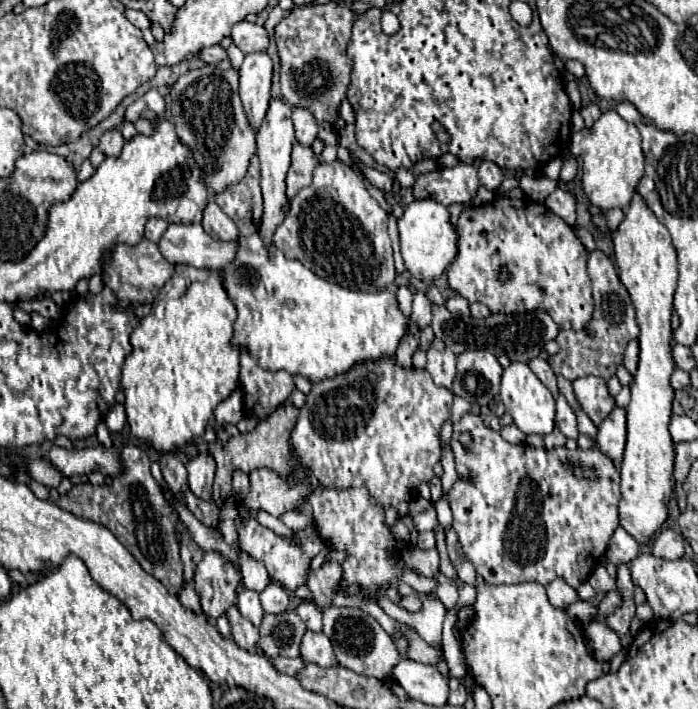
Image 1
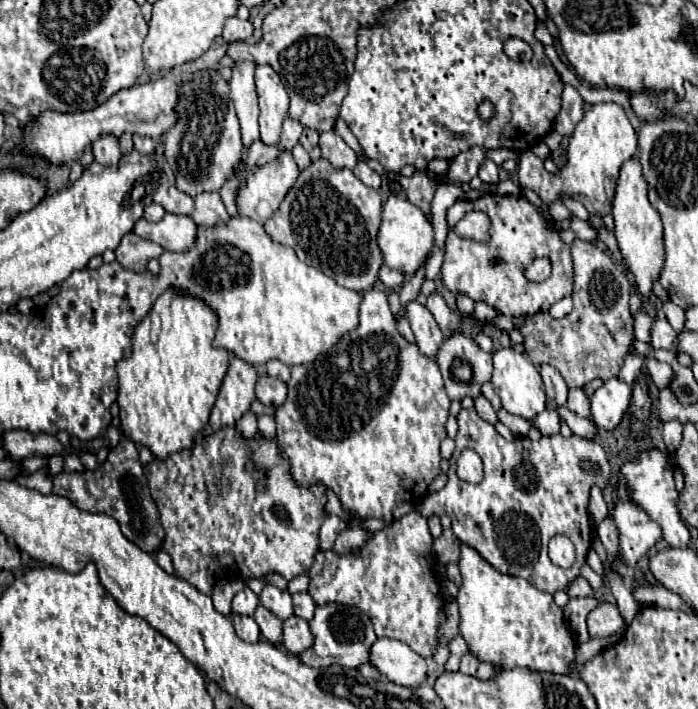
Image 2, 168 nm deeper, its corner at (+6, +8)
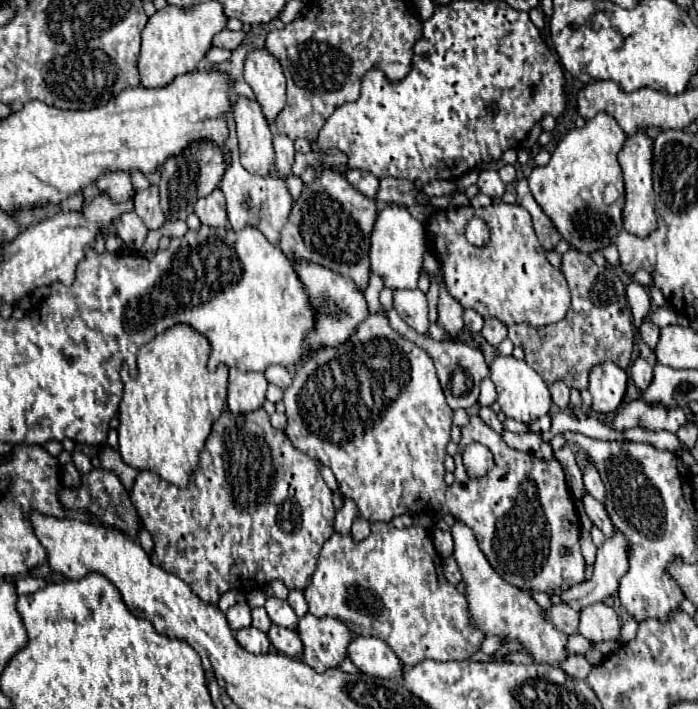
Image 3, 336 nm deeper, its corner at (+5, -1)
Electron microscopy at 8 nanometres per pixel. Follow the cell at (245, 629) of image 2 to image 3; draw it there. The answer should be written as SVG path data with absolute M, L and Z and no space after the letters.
M247 627L247 629L239 629L237 631L237 641L239 645L249 651L249 653L265 653L267 651L267 635L261 633L255 627Z

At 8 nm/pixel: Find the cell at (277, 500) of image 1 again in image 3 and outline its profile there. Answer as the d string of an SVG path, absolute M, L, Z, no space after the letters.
M369 313L367 319L359 323L357 331L345 343L341 343L337 347L321 347L307 361L303 361L297 367L295 375L293 375L293 383L285 389L283 403L285 403L285 415L287 415L285 435L289 437L291 445L295 449L299 449L301 453L309 455L313 461L317 461L321 465L327 465L333 471L333 475L337 477L341 493L357 503L359 517L365 517L369 523L377 523L377 521L389 523L393 517L399 517L403 513L409 513L409 515L433 513L433 511L437 511L441 507L441 501L445 499L445 489L447 489L447 485L443 481L443 475L445 475L443 461L445 461L445 455L447 455L445 447L451 441L449 431L451 431L453 411L449 409L449 405L447 405L447 401L443 397L443 391L441 391L441 385L437 381L431 357L421 347L417 347L415 343L405 341L401 335L397 335L389 327L387 313Z

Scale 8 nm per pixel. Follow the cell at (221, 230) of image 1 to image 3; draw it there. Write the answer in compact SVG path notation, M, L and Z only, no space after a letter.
M215 189L209 197L203 197L195 203L195 213L207 227L227 227L227 211L225 197L219 189Z

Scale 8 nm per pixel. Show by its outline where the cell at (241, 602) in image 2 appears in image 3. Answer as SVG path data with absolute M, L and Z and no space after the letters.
M247 601L235 603L225 615L227 615L227 621L229 621L231 629L235 629L235 631L251 625L251 607L247 605Z

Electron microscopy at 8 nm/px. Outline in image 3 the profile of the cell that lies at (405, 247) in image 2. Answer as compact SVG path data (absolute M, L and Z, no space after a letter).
M387 205L377 215L375 229L371 233L371 271L377 273L389 289L417 289L419 271L423 267L423 255L425 227L421 225L421 221L417 221L403 205Z

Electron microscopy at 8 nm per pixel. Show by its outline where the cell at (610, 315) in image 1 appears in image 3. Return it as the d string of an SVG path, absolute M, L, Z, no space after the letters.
M569 249L563 255L561 271L569 283L571 307L563 321L533 327L527 323L511 325L509 339L525 351L525 361L541 375L547 385L565 381L569 389L589 389L589 373L595 365L611 361L627 369L633 353L633 317L625 297L625 285L607 267L597 267L589 255Z

